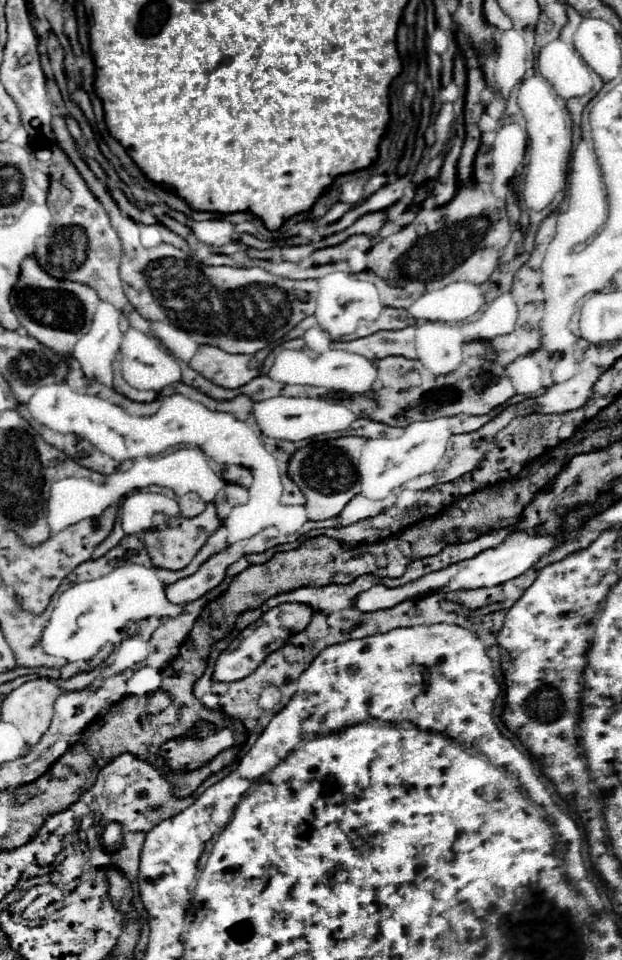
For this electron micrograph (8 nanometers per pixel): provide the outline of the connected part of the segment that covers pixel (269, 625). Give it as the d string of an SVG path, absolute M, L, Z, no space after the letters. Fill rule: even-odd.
M284 603L284 605L270 609L268 613L262 615L262 619L258 619L254 625L244 629L230 643L230 647L218 657L216 669L214 669L214 679L230 683L230 681L238 681L238 679L252 675L270 653L278 651L292 635L304 631L308 627L308 623L312 621L312 617L314 617L314 609L304 603Z

